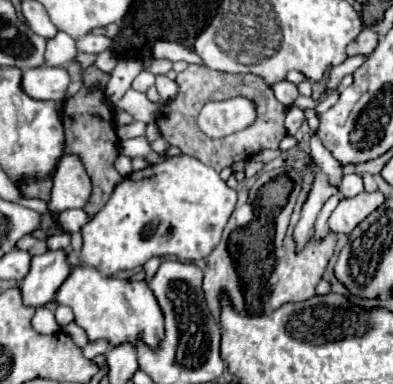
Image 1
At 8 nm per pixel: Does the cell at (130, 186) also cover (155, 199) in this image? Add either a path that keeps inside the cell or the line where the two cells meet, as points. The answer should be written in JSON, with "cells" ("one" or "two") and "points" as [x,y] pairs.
{"cells":"one","points":[[143,190]]}

